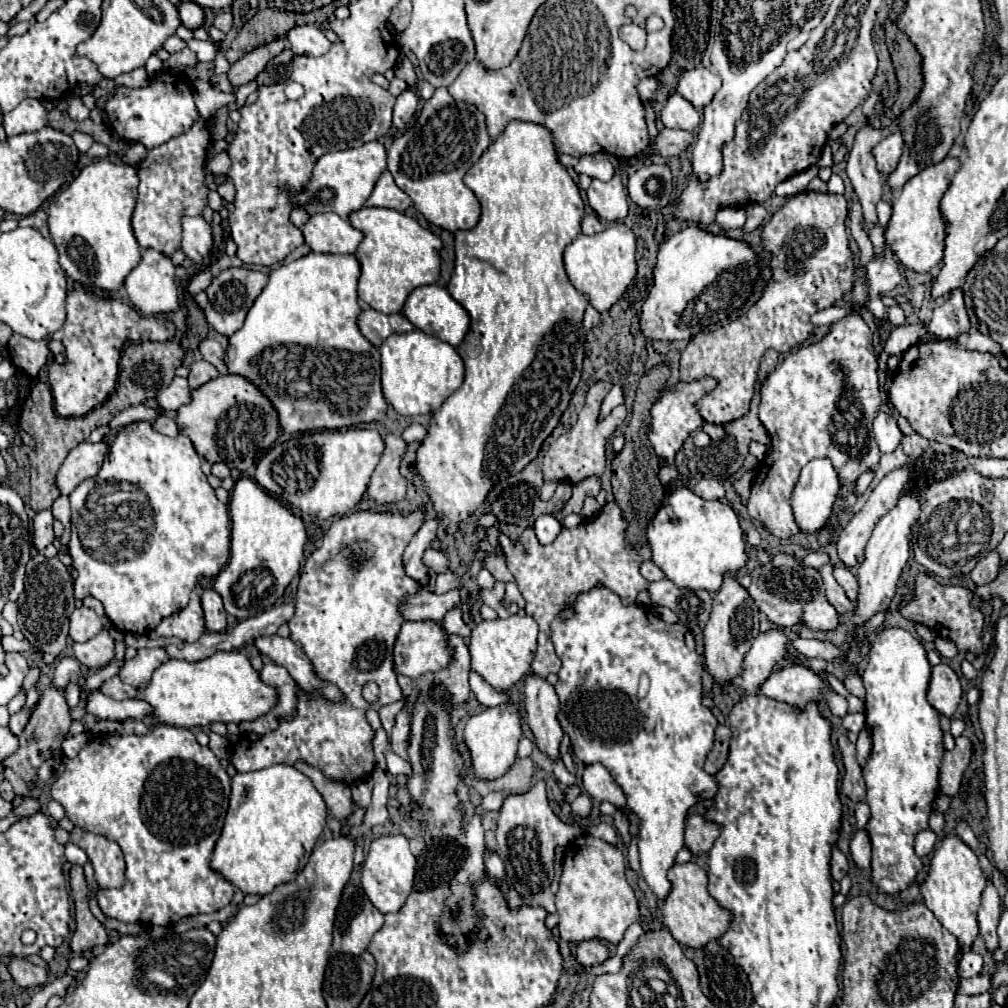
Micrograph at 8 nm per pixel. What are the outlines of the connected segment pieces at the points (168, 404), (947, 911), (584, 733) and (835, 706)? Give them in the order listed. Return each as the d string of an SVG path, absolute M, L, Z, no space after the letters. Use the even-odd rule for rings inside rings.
M174 378L172 384L164 390L160 390L160 396L156 396L156 402L166 412L176 412L180 406L188 404L192 396L192 388L188 386L186 378Z
M946 836L930 862L930 872L920 886L920 892L924 896L924 904L940 920L940 924L958 938L962 952L968 952L978 936L976 914L986 886L988 878L984 876L980 860L974 854L974 850L968 848L958 836Z
M596 586L588 592L578 594L572 604L572 616L562 618L558 614L552 622L550 634L558 656L564 656L568 648L580 648L580 652L584 652L584 660L588 660L588 672L584 672L584 680L580 680L580 692L568 696L568 700L560 704L558 722L564 734L570 736L570 744L578 760L582 760L584 764L600 762L602 766L606 766L612 778L628 796L626 808L640 816L640 874L646 886L662 902L672 888L668 870L674 866L676 854L684 848L684 820L688 816L688 810L698 800L714 798L718 792L716 778L704 772L706 756L714 746L714 730L718 726L718 720L710 712L710 708L702 704L704 668L702 658L696 652L694 634L680 622L666 624L638 604L624 606L620 598L604 586ZM644 674L648 676L646 690L640 682ZM602 688L628 696L624 708L622 704L618 704L618 698L612 700L612 710L622 712L622 718L586 718L586 692L594 696Z
M792 666L782 668L776 672L776 676L770 676L762 684L762 694L768 698L774 698L778 702L786 702L794 706L796 710L804 710L810 702L824 702L830 710L830 714L844 718L848 712L848 702L838 692L830 690L822 676L812 672L804 666Z

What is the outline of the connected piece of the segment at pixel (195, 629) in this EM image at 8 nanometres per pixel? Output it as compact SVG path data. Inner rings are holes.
M194 588L190 604L186 608L182 608L180 612L164 618L152 632L150 638L160 638L160 636L176 636L184 642L196 642L204 632L204 612L202 612L202 604L200 604L200 596L202 596L202 588Z

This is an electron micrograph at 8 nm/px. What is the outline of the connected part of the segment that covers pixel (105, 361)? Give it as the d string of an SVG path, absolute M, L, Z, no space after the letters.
M76 288L66 298L66 322L52 336L64 344L64 352L48 366L48 382L54 396L54 408L60 416L82 416L100 406L116 386L118 362L126 342L166 342L174 338L172 326L150 332L150 318L134 312L130 304L114 298L96 298L82 288Z

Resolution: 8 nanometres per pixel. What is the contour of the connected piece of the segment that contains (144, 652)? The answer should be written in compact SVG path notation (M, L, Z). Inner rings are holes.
M142 648L132 660L126 660L118 676L122 678L122 682L138 690L144 690L150 684L152 672L166 660L168 660L168 654L164 648Z

